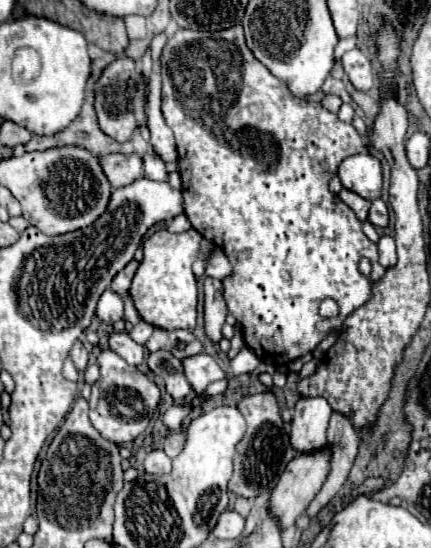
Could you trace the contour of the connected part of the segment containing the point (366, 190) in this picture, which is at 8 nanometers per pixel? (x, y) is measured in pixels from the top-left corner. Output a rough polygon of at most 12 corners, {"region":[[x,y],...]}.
{"region":[[369,152],[337,170],[345,188],[365,200],[381,196],[381,162]]}

